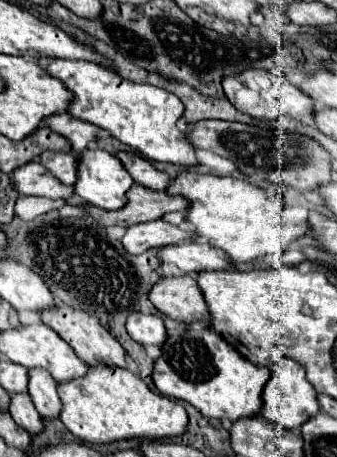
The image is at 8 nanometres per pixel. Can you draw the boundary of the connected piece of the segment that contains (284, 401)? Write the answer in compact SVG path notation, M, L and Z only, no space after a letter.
M284 359L282 363L272 365L272 375L270 375L266 389L262 393L262 413L260 415L286 427L286 429L298 429L302 423L306 423L318 411L320 411L320 407L318 407L316 391L308 383L304 367L292 359Z

